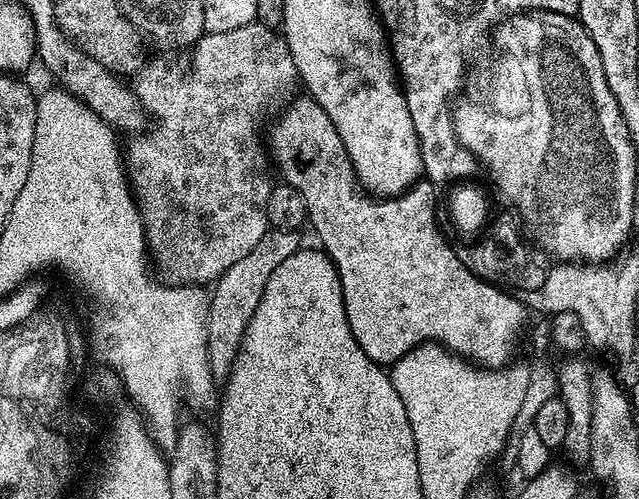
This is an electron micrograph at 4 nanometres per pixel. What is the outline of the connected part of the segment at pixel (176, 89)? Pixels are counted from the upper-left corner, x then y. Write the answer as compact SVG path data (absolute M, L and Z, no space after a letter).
M259 22L248 26L238 24L236 30L206 32L192 45L190 54L190 61L182 65L169 64L166 60L151 59L143 64L141 72L133 77L132 91L138 97L138 101L142 104L142 111L146 113L152 124L154 120L155 128L151 136L146 136L147 134L135 135L131 139L134 141L128 146L125 145L124 167L128 173L129 183L132 185L138 209L142 214L143 226L146 228L146 243L153 259L158 259L157 271L162 271L167 276L165 279L171 285L206 286L224 275L228 266L240 262L240 258L245 258L260 243L260 238L264 238L266 233L271 231L268 222L268 198L274 189L276 176L272 171L272 157L268 151L267 141L264 139L264 128L262 132L262 120L268 119L267 121L269 121L271 118L281 116L294 103L299 95L300 77L296 62L286 45L285 35L279 34L273 27Z

